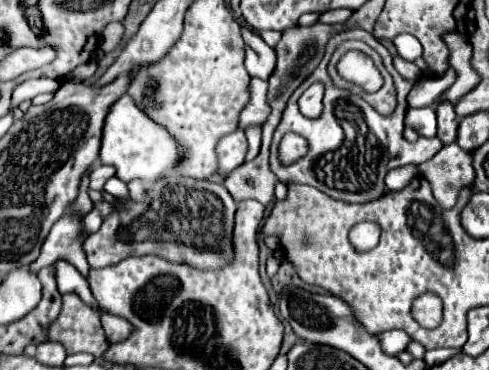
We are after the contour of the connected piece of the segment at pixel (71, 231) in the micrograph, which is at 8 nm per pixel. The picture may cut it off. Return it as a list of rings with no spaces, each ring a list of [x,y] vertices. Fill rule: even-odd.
[[[63,216],[59,218],[49,236],[41,246],[41,256],[29,266],[31,272],[39,272],[45,266],[51,266],[57,258],[69,260],[83,278],[89,278],[89,264],[83,252],[83,238],[81,238],[81,218],[77,216]]]

